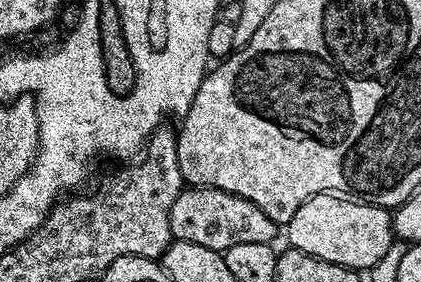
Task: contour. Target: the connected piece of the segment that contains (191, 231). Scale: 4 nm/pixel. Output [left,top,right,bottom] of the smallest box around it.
[169,187,277,249]

